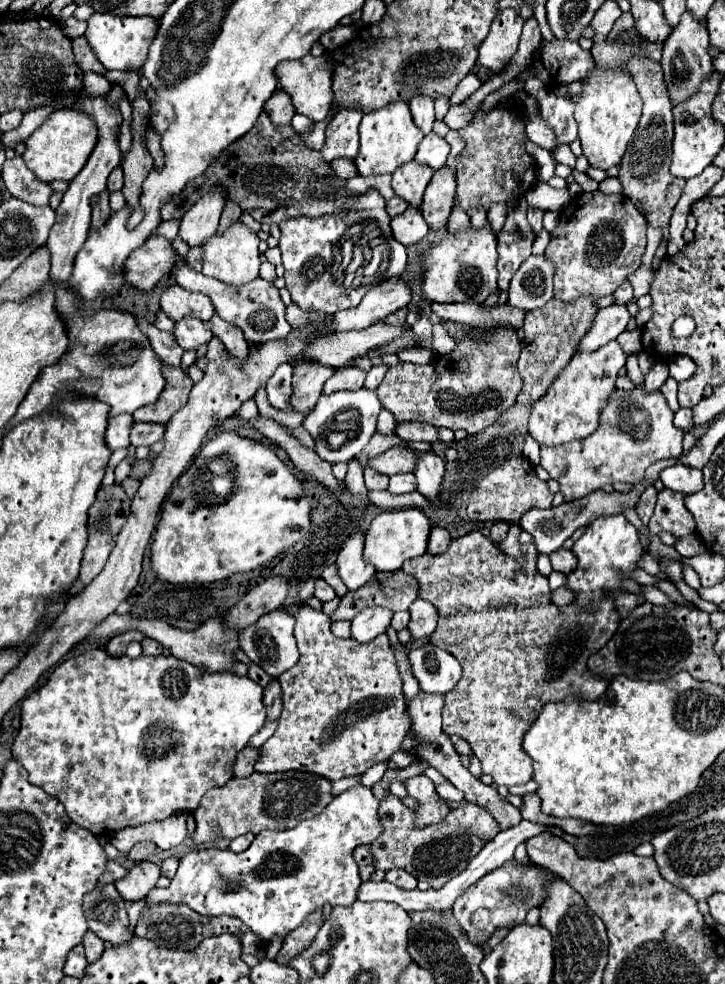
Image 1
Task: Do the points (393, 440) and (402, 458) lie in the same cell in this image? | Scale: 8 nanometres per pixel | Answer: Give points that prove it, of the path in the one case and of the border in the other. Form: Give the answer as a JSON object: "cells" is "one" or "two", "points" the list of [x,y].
{"cells":"two","points":[[366,467],[368,459],[377,457],[379,456],[379,454],[382,454],[383,452],[390,450],[391,448],[407,446]]}

